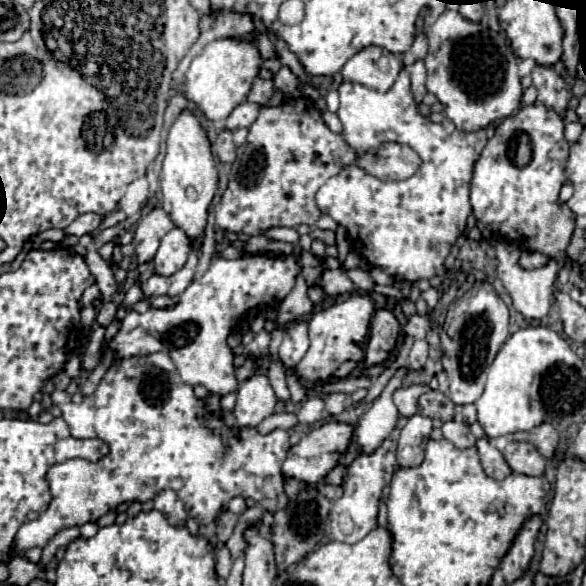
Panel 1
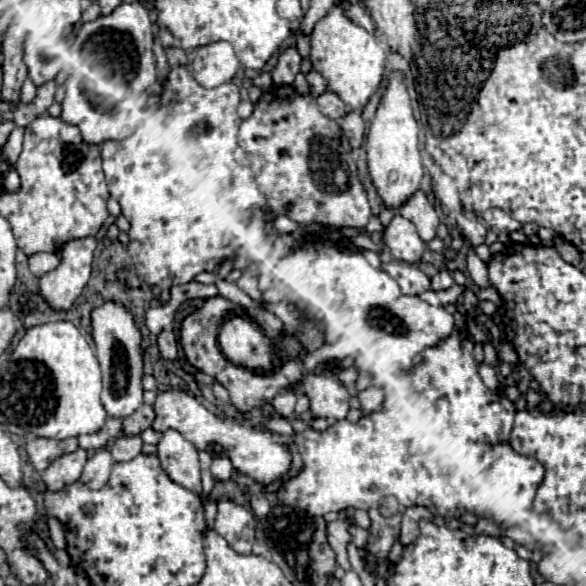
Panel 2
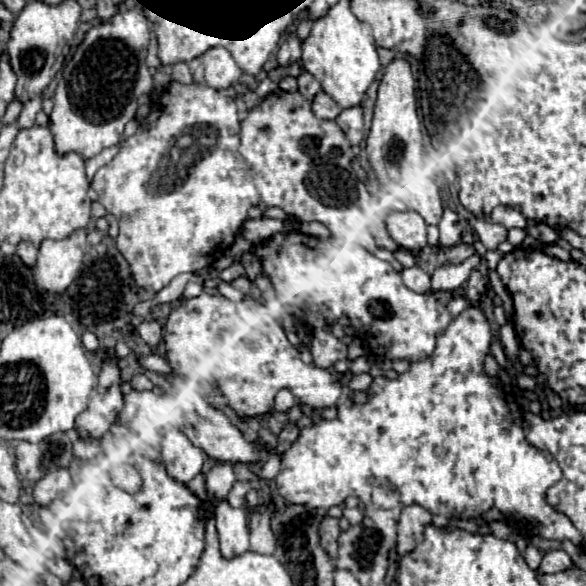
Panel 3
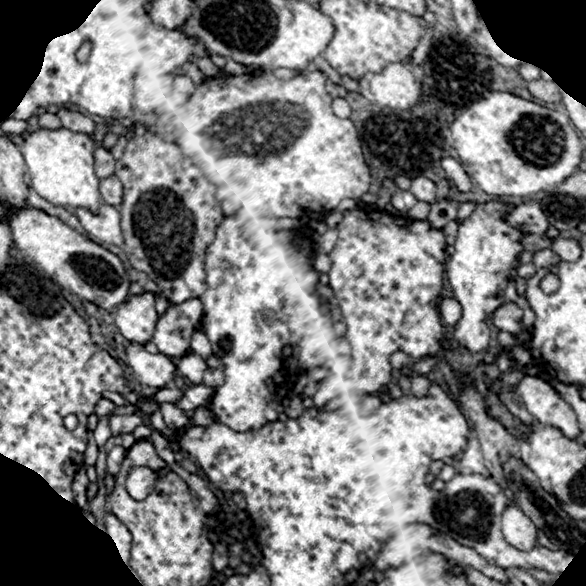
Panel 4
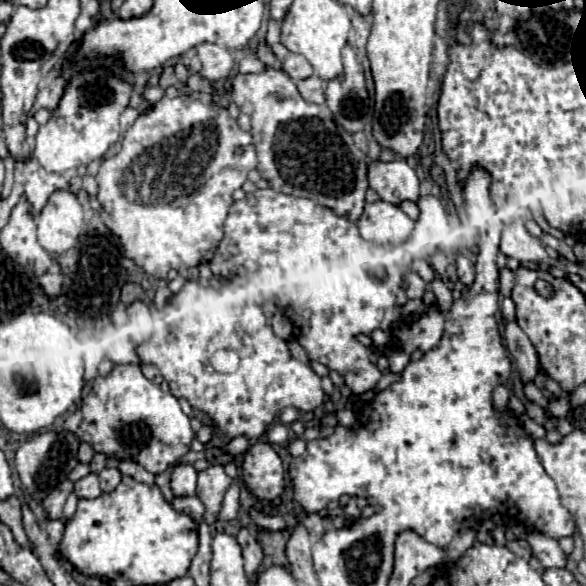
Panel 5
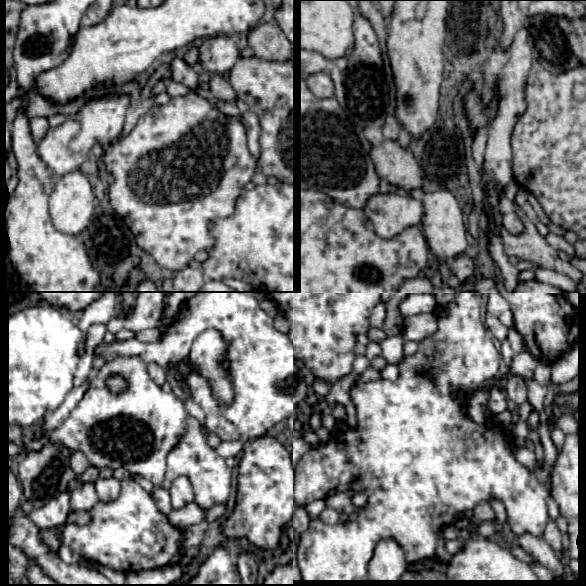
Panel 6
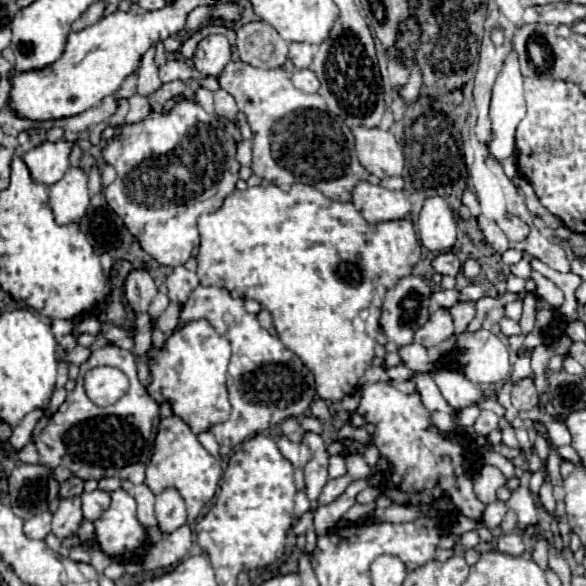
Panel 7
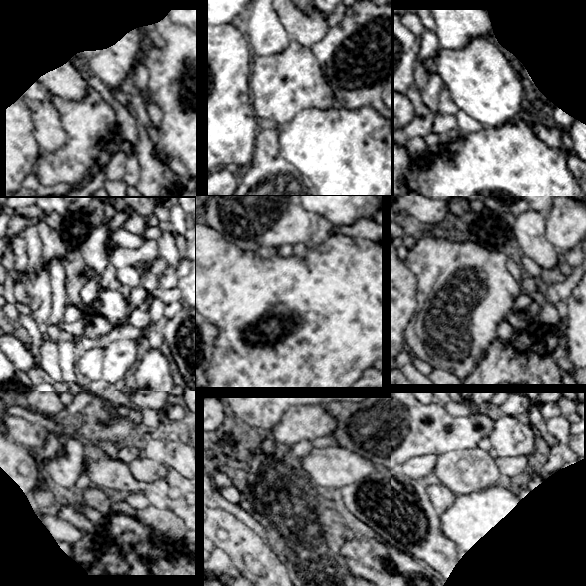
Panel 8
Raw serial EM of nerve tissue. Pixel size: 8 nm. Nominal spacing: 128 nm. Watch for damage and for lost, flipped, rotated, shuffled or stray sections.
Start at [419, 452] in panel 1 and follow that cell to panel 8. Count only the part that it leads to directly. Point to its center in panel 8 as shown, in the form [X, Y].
[266, 36]

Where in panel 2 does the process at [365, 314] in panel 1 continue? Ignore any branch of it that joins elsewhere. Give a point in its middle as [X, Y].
[241, 340]

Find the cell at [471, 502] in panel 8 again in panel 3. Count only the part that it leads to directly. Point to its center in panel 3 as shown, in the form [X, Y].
[345, 61]

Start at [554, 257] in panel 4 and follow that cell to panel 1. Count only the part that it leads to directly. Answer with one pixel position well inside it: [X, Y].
[458, 434]

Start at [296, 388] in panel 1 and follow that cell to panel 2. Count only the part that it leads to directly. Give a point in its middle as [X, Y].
[284, 404]

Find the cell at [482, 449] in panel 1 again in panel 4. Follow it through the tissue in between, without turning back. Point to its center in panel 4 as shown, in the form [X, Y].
[569, 251]

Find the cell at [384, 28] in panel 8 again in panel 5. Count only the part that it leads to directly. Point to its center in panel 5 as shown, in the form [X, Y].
[127, 417]

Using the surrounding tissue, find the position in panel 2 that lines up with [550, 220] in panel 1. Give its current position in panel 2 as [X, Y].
[39, 224]

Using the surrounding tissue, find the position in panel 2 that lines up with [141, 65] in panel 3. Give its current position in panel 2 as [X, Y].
[142, 56]

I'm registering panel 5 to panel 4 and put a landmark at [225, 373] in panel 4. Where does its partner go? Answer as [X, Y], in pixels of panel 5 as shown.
[407, 293]

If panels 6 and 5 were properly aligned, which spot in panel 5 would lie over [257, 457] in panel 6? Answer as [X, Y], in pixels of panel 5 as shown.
[255, 457]

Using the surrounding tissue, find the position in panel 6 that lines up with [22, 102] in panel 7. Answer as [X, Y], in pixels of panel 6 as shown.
[27, 99]

